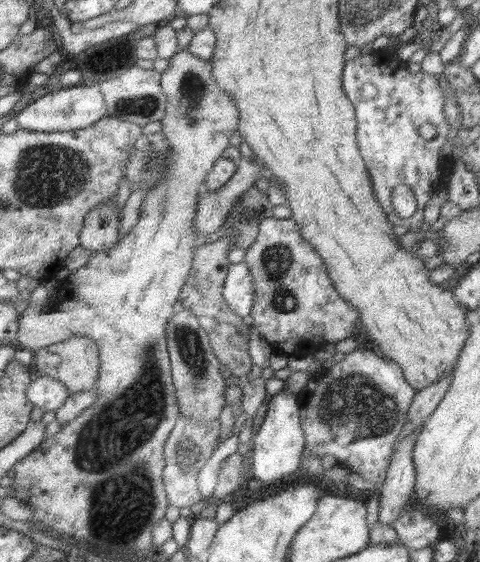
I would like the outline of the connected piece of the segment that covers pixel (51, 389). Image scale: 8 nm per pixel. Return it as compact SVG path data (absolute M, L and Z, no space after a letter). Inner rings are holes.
M36 375L34 382L27 392L29 400L44 412L59 410L60 406L70 397L70 388L60 380L51 376Z

